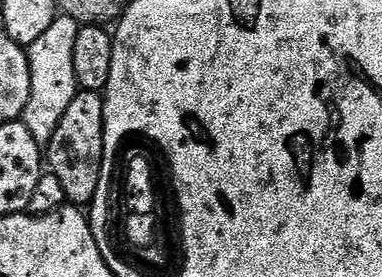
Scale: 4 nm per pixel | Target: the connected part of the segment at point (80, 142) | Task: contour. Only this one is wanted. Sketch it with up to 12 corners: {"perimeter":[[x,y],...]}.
{"perimeter":[[79,91],[44,146],[67,201],[87,206],[104,171],[105,99]]}

